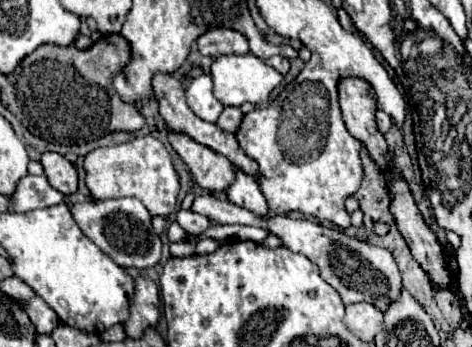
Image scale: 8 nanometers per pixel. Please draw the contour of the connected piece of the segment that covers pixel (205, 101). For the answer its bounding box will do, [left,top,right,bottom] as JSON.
[186,75,224,123]

